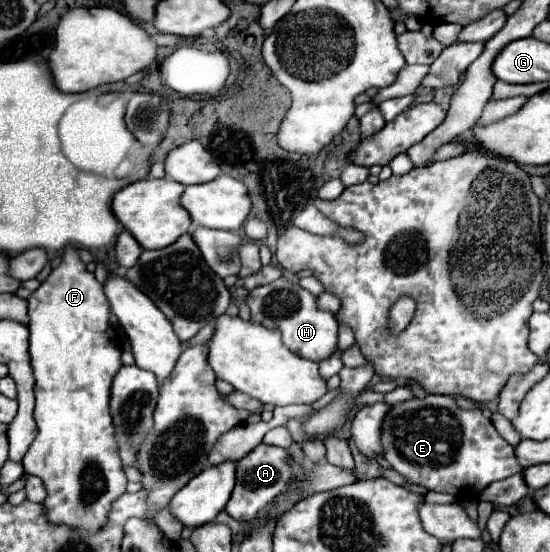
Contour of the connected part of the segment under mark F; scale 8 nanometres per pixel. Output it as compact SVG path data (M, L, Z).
M66 247L60 267L28 297L38 435L22 459L24 473L44 481L48 495L42 505L48 523L88 533L108 523L112 503L126 493L128 483L108 411L110 385L122 367L122 349L108 325L108 313L102 285L86 271L74 247Z

